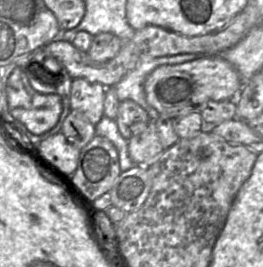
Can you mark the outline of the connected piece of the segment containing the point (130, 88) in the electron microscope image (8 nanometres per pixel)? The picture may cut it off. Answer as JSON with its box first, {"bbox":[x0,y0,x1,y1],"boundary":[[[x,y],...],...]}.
{"bbox":[115,53,200,120],"boundary":[[[183,53],[153,58],[128,72],[115,86],[118,100],[133,100],[139,104],[149,115],[151,120],[158,118],[159,113],[151,107],[145,96],[144,82],[147,76],[160,65],[174,65],[199,58],[200,54]]]}

